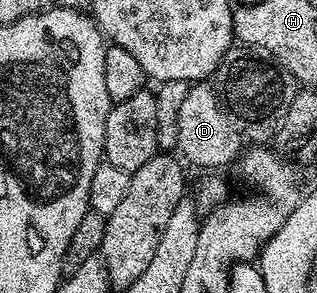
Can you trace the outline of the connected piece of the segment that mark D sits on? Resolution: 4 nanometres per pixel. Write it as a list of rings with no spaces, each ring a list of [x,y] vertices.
[[[208,83],[189,84],[186,99],[182,99],[182,108],[178,110],[176,149],[179,156],[189,166],[192,164],[197,165],[200,169],[220,171],[216,169],[230,164],[232,160],[233,164],[241,156],[242,144],[240,145],[240,141],[242,142],[242,134],[226,112],[215,88]]]

